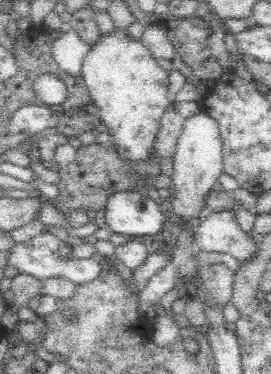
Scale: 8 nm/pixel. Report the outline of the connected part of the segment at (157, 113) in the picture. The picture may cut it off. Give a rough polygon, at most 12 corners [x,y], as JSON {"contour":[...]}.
{"contour":[[100,35],[80,76],[120,159],[156,153],[167,74],[140,39]]}

